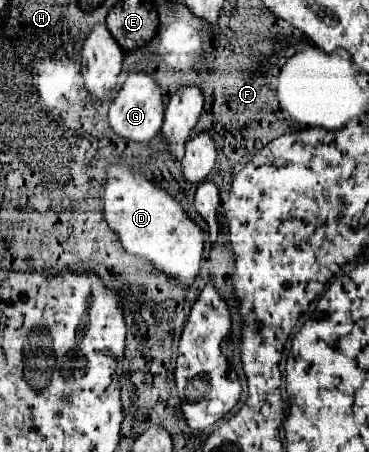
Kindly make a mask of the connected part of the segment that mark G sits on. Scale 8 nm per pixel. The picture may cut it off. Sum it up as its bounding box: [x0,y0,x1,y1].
[108,74,164,144]

